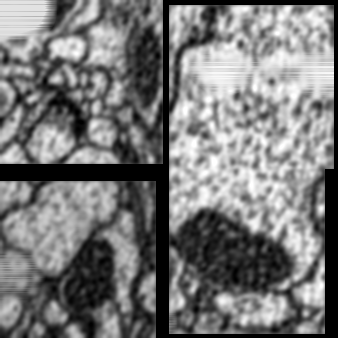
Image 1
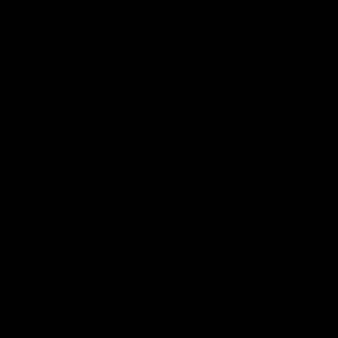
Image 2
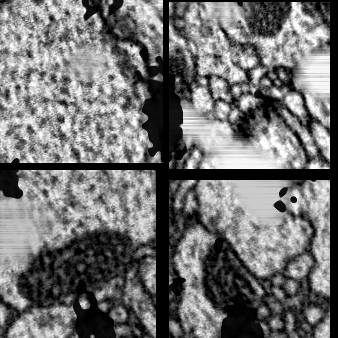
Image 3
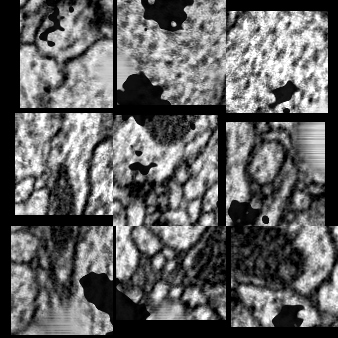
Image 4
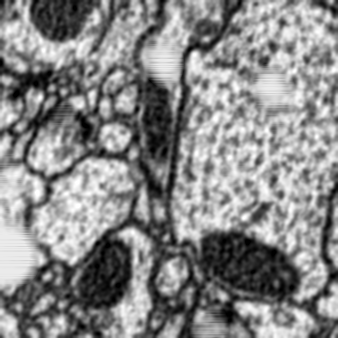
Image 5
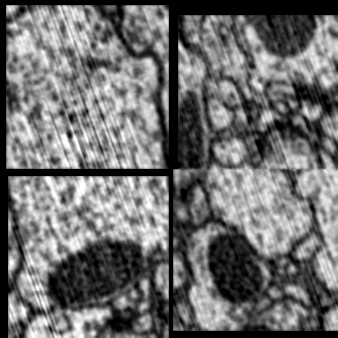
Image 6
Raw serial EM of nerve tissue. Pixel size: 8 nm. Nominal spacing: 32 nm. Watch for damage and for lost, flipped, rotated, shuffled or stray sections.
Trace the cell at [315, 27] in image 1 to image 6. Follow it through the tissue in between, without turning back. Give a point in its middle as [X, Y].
[64, 118]

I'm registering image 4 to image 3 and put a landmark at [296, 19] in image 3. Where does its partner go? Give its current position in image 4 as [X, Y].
[134, 129]

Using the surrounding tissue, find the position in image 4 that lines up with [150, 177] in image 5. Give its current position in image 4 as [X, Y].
[51, 286]

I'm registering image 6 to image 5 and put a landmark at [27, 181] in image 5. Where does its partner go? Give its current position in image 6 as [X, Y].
[314, 174]

